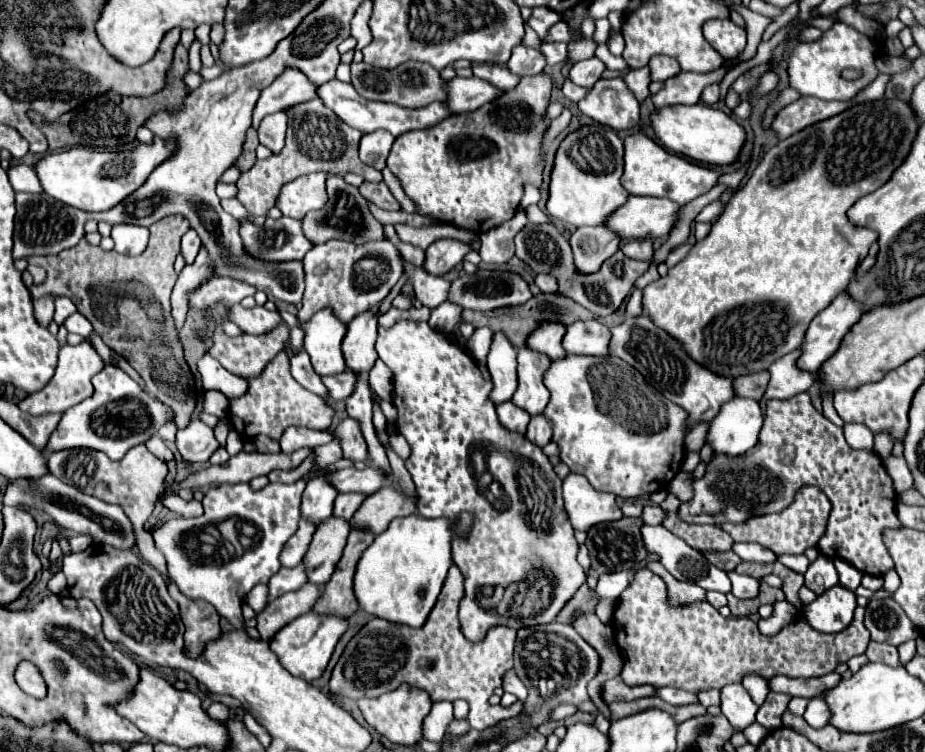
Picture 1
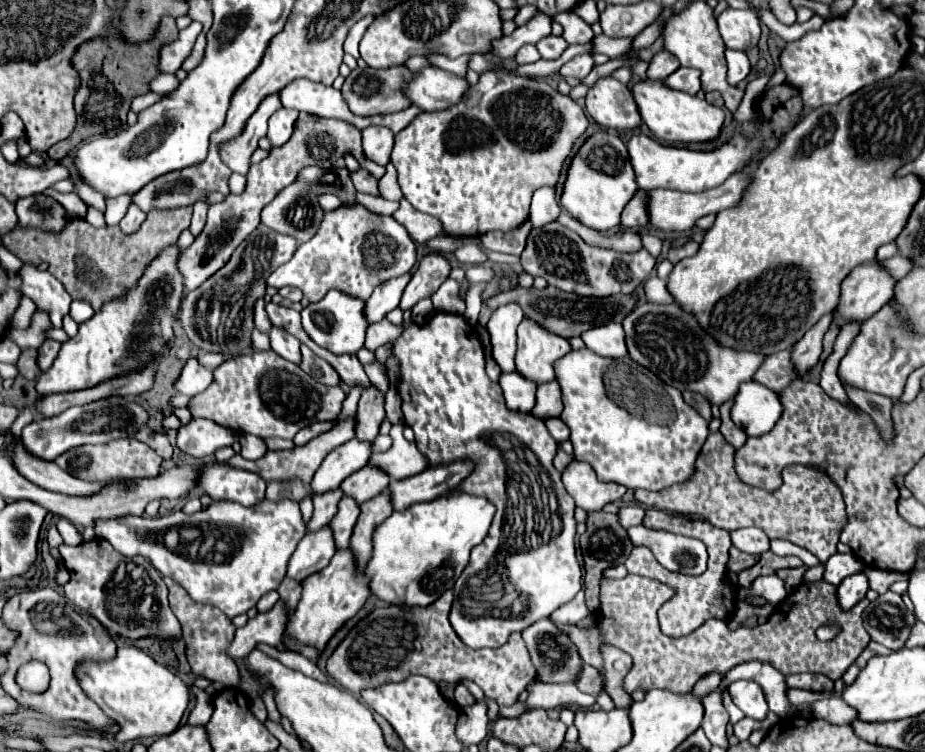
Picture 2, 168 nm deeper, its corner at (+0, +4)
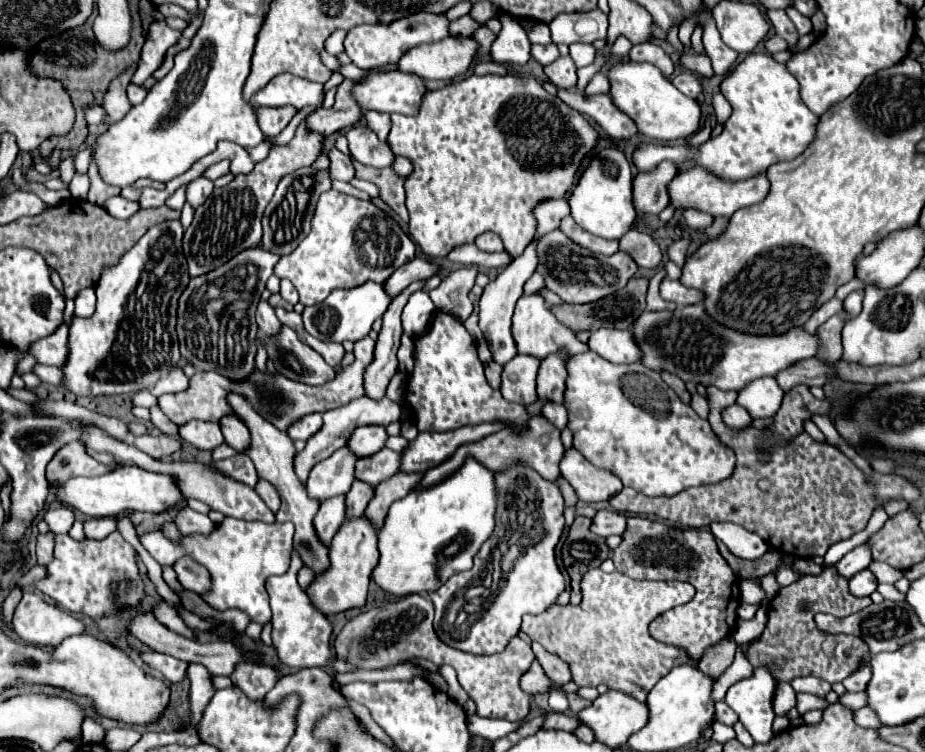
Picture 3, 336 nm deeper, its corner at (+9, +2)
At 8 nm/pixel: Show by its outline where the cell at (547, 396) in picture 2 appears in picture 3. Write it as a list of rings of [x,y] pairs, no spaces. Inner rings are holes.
[[[553,352],[541,362],[537,376],[537,394],[539,398],[549,398],[551,402],[561,402],[567,380],[567,360],[571,356],[567,352]]]

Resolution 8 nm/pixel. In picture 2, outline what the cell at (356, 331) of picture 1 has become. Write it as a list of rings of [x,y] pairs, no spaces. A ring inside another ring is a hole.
[[[404,274],[400,278],[380,284],[372,292],[372,296],[366,300],[366,310],[364,310],[368,324],[382,320],[388,312],[392,312],[400,304],[400,298],[402,298],[402,292],[404,292],[408,280],[410,280],[410,274]]]

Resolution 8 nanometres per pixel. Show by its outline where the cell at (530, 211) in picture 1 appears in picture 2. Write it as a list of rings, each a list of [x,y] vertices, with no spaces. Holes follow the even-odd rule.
[[[566,210],[558,216],[558,222],[570,230],[574,230],[582,240],[586,240],[590,246],[600,246],[600,248],[612,248],[618,252],[638,252],[642,248],[642,238],[634,230],[624,230],[624,232],[596,232],[586,228],[582,222],[572,218]]]

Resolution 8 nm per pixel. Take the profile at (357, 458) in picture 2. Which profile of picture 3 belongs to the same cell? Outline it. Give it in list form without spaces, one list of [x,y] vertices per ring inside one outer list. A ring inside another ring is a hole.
[[[369,424],[369,426],[361,426],[353,432],[353,436],[349,438],[347,446],[359,456],[371,456],[375,452],[379,452],[381,448],[385,448],[389,434],[385,430],[385,426],[377,426],[377,424]]]

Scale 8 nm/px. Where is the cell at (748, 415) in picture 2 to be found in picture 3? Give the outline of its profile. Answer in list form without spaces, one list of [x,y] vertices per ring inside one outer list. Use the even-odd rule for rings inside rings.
[[[757,378],[747,384],[737,398],[737,404],[745,406],[753,418],[775,416],[781,406],[783,390],[775,378]]]

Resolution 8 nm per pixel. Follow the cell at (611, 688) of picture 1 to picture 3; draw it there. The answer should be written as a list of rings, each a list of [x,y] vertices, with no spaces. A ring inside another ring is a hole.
[[[533,642],[531,646],[533,646],[533,652],[535,652],[535,656],[537,656],[537,662],[541,664],[541,668],[543,668],[543,672],[547,674],[549,680],[553,680],[553,682],[557,682],[557,684],[567,684],[567,682],[571,682],[569,666],[567,666],[561,658],[553,656],[551,652],[547,652],[547,650],[545,650],[541,644],[537,644],[537,642]]]

